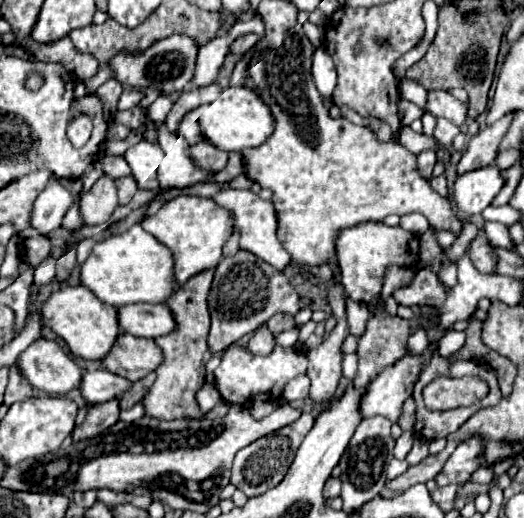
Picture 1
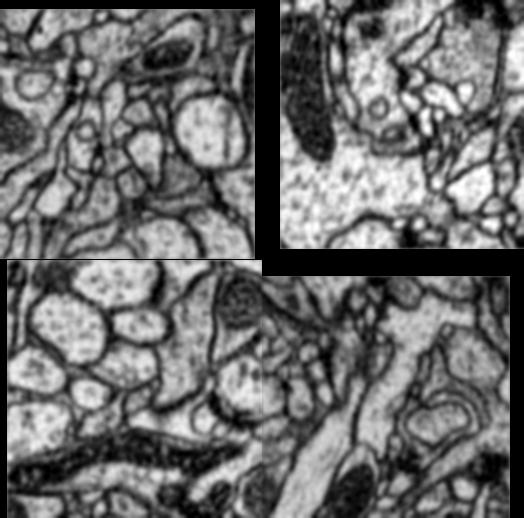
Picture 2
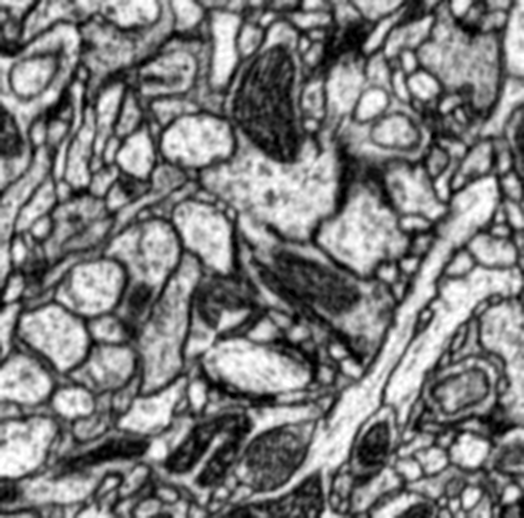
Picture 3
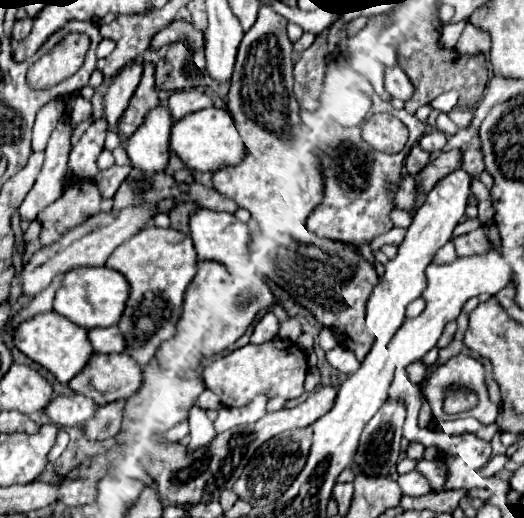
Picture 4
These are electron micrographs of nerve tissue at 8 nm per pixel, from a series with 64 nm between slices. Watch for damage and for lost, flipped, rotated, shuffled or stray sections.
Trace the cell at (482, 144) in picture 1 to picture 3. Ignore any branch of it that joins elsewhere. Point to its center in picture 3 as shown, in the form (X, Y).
(480, 159)

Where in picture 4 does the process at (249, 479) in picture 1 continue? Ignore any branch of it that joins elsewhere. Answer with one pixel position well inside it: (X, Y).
(264, 482)

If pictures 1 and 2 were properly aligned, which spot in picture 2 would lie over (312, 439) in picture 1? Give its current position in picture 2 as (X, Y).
(293, 480)

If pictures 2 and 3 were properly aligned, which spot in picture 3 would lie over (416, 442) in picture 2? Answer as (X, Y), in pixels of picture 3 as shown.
(432, 407)

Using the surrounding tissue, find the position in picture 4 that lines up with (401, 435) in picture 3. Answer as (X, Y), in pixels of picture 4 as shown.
(405, 447)

